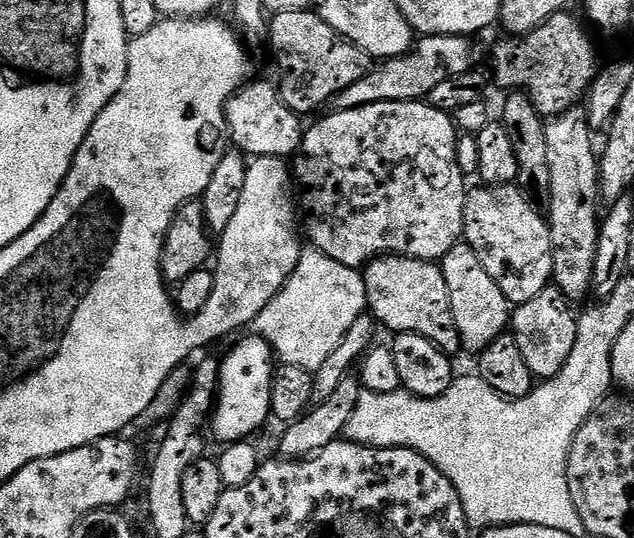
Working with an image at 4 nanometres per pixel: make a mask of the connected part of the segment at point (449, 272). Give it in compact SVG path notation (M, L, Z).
M459 242L444 254L440 262L444 282L448 282L448 298L452 302L452 318L456 318L456 330L460 334L460 342L468 353L480 354L496 338L500 338L511 327L512 305L504 298L504 290L496 286L496 281L484 270L484 262L476 258L476 250L465 242Z

